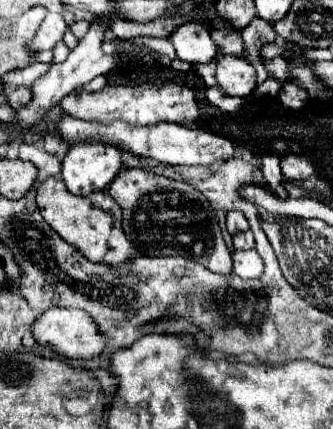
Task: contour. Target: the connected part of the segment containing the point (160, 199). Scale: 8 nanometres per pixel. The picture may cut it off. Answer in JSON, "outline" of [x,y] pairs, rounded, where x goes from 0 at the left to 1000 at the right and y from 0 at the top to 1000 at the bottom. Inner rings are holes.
{"outline":[[[375,392],[351,406],[345,424],[327,434],[333,462],[369,485],[369,541],[399,578],[429,597],[544,597],[586,606],[628,625],[646,639],[688,639],[700,629],[700,601],[688,578],[670,564],[664,531],[646,503],[646,490],[628,480],[622,462],[562,424],[508,420],[423,392]]]}

